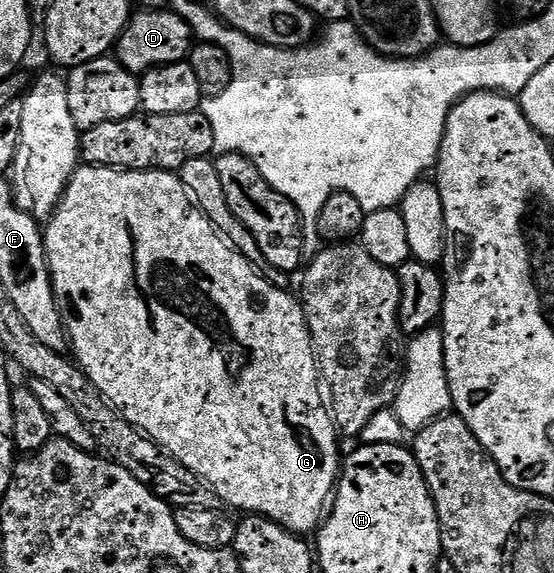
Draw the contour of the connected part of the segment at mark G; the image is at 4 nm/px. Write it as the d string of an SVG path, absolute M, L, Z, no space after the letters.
M81 165L76 171L76 175L68 181L68 187L64 189L64 194L60 198L60 203L56 205L56 210L51 218L47 219L46 229L43 231L44 247L48 253L48 263L52 273L52 287L56 293L56 303L60 313L66 316L66 329L68 331L68 341L70 343L70 354L77 366L81 366L86 372L86 376L98 388L98 392L106 401L115 408L130 425L142 431L145 436L157 442L163 450L170 456L177 458L190 472L197 474L212 491L220 497L221 503L233 506L231 509L244 510L248 514L260 514L263 518L274 520L282 528L286 528L291 534L308 536L308 533L315 531L321 525L326 514L326 507L333 497L338 485L338 479L342 473L342 453L340 454L340 442L336 428L336 419L332 417L332 411L326 405L325 395L322 393L322 382L320 368L316 360L316 350L312 346L312 334L308 331L308 317L304 315L304 308L299 297L296 298L288 290L279 290L274 284L270 284L267 278L257 267L250 265L240 253L229 244L228 239L220 231L214 228L212 221L200 211L199 206L192 201L192 195L182 184L179 173L171 170L116 170L113 166L89 166Z

